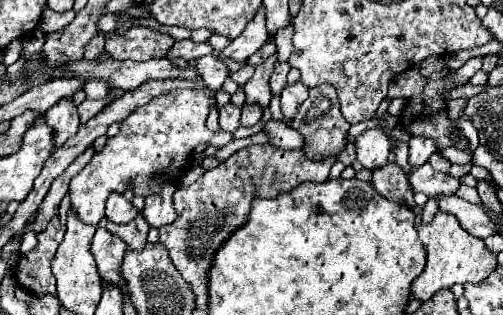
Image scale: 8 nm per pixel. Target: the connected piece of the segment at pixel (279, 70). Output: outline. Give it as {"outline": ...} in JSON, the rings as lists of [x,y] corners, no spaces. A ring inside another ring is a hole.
{"outline":[[[276,62],[274,66],[274,72],[270,76],[270,90],[272,90],[272,96],[280,96],[282,88],[286,86],[286,74],[290,70],[290,64],[288,62]]]}

